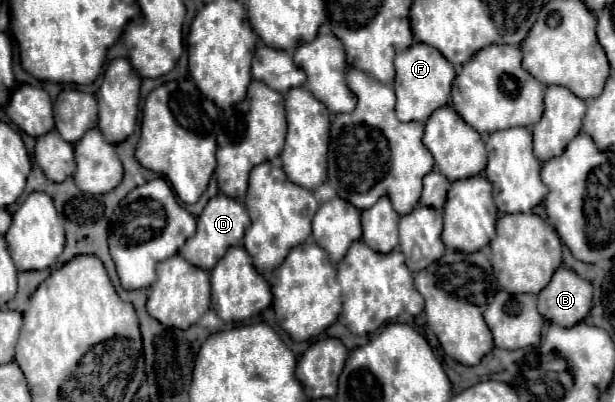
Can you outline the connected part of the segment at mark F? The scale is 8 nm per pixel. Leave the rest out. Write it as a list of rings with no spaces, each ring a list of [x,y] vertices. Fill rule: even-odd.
[[[414,43],[412,47],[396,53],[394,67],[396,67],[394,91],[396,91],[396,99],[398,99],[396,115],[400,121],[424,123],[432,115],[432,111],[436,111],[448,103],[450,87],[456,77],[456,71],[438,49],[434,49],[426,43]]]

